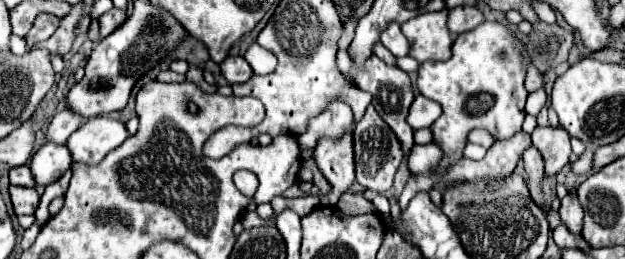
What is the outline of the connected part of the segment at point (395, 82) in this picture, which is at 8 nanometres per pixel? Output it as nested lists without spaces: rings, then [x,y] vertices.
[[[339,50],[337,52],[337,68],[345,76],[352,76],[358,84],[360,90],[366,90],[372,94],[372,106],[378,110],[380,118],[394,130],[396,138],[400,140],[402,144],[402,152],[404,156],[408,158],[412,146],[414,146],[414,130],[410,128],[410,124],[406,122],[406,116],[408,116],[408,110],[410,110],[410,104],[414,100],[414,90],[412,90],[412,82],[408,78],[406,72],[402,72],[400,68],[392,68],[388,64],[384,64],[378,56],[372,56],[362,68],[358,68],[352,62],[347,50]]]

